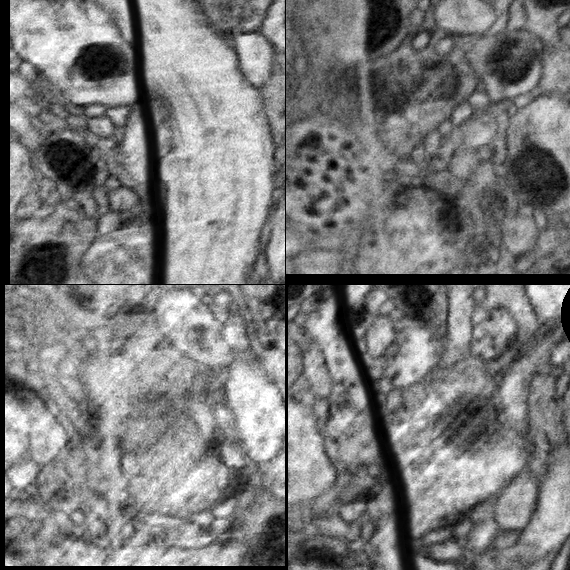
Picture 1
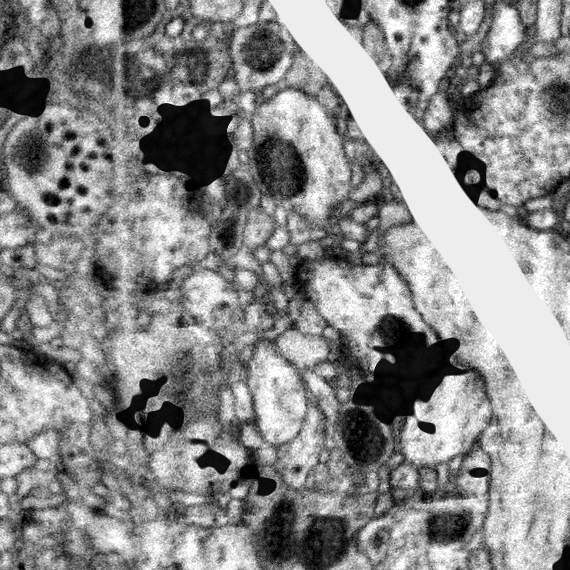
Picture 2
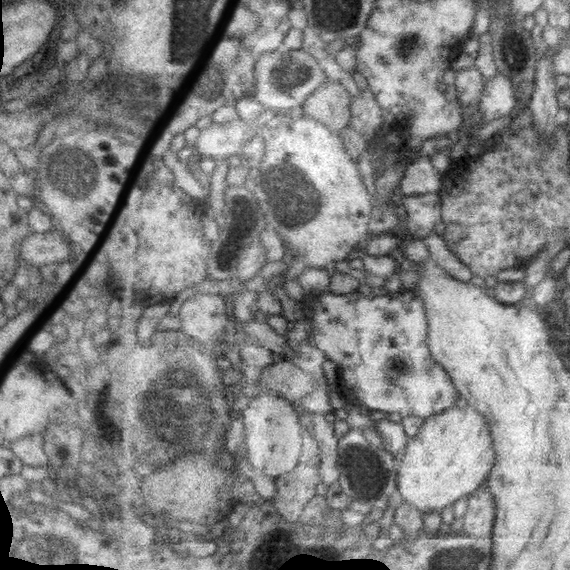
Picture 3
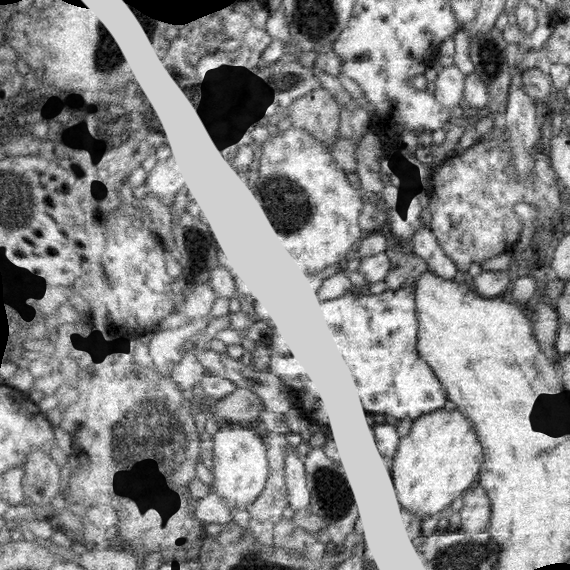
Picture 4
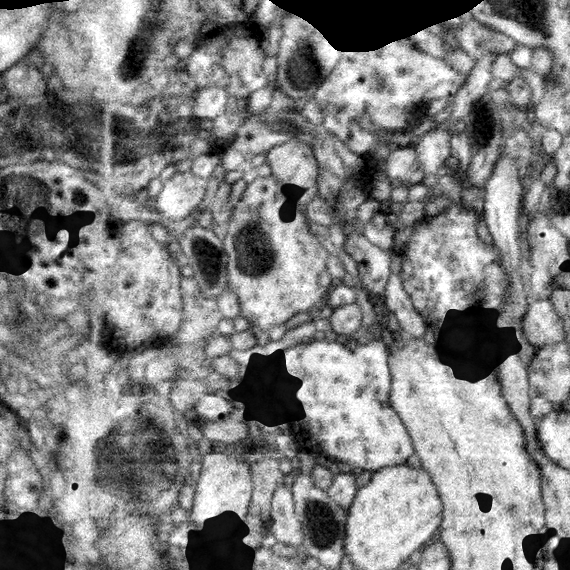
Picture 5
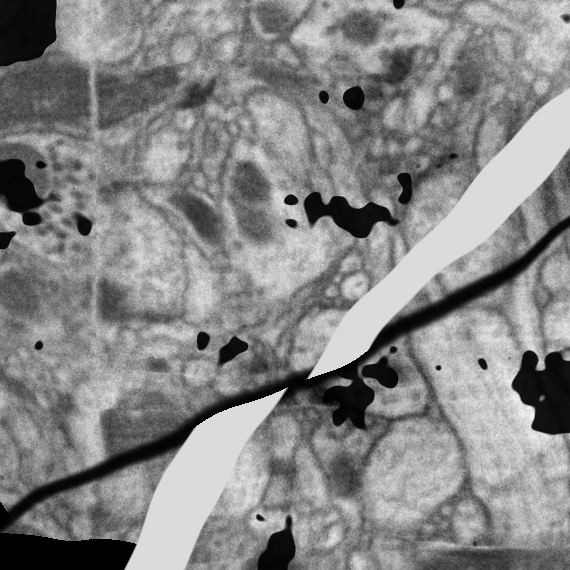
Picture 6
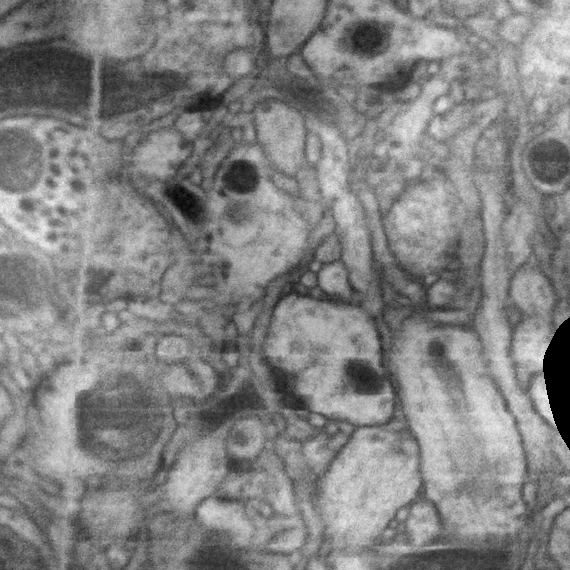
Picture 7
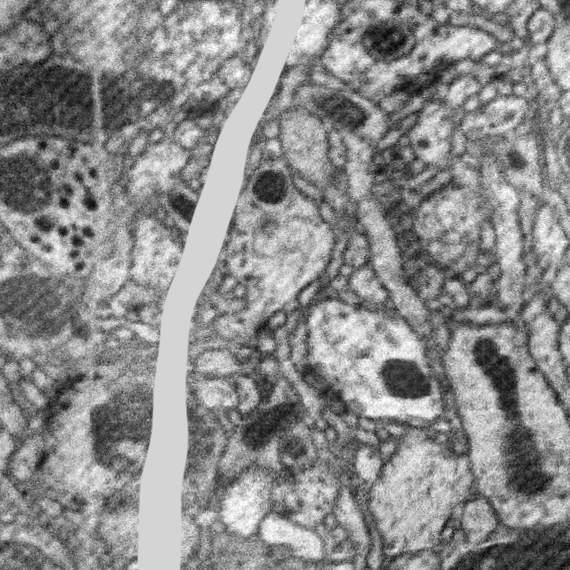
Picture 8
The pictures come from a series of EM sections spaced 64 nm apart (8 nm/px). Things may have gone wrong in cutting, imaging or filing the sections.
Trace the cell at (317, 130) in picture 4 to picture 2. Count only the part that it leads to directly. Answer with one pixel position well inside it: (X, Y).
(310, 71)

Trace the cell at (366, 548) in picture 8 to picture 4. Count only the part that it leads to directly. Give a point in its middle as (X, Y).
(299, 495)

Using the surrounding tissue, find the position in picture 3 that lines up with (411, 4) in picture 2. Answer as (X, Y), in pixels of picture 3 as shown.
(405, 62)

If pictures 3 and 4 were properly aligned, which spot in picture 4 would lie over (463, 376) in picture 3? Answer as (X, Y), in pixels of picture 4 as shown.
(449, 374)

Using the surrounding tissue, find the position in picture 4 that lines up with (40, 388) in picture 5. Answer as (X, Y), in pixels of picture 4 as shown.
(54, 375)

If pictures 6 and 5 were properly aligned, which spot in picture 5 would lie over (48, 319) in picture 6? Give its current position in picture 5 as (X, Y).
(50, 353)

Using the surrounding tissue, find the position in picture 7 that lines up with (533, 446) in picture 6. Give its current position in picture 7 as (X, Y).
(491, 455)

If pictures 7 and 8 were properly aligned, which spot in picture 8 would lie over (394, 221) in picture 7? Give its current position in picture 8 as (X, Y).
(424, 220)

